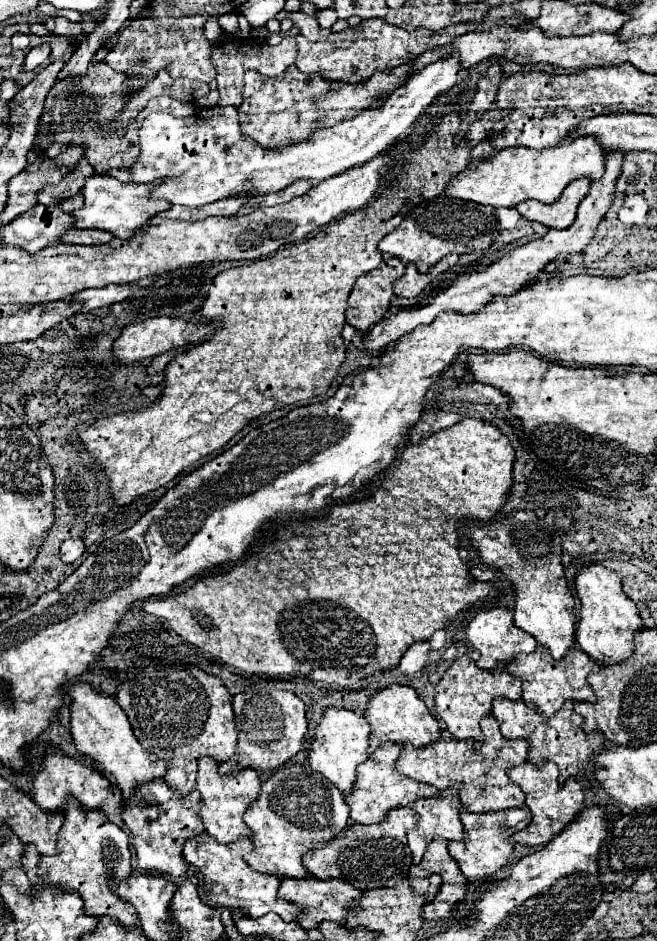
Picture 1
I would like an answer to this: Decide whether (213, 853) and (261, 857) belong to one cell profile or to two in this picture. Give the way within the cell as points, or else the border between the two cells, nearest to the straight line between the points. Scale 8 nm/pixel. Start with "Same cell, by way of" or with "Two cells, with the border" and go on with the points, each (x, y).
Two cells, with the border (252, 839), (253, 852), (245, 857), (247, 863), (254, 870), (261, 872), (261, 875), (272, 875), (277, 876), (281, 879)

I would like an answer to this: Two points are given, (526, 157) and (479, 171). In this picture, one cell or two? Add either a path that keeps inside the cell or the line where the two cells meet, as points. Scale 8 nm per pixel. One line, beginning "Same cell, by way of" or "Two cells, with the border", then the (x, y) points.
Same cell, by way of (487, 171)

